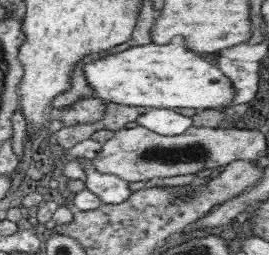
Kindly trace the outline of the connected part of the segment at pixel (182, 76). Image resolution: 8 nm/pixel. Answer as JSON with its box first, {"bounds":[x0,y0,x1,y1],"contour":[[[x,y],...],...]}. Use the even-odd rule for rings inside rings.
{"bounds":[84,37,235,108],"contour":[[[176,37],[170,44],[144,44],[119,52],[106,52],[84,64],[84,79],[95,95],[106,102],[161,108],[218,108],[228,106],[235,98],[234,85],[210,60],[200,58]]]}

